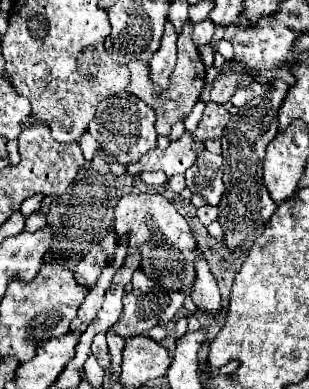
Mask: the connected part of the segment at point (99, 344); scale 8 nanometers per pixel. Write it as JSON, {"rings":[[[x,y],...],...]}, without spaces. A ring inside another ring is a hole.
{"rings":[[[98,334],[92,342],[92,354],[96,356],[98,364],[102,368],[110,366],[110,354],[108,354],[108,344],[106,344],[106,334]]]}

